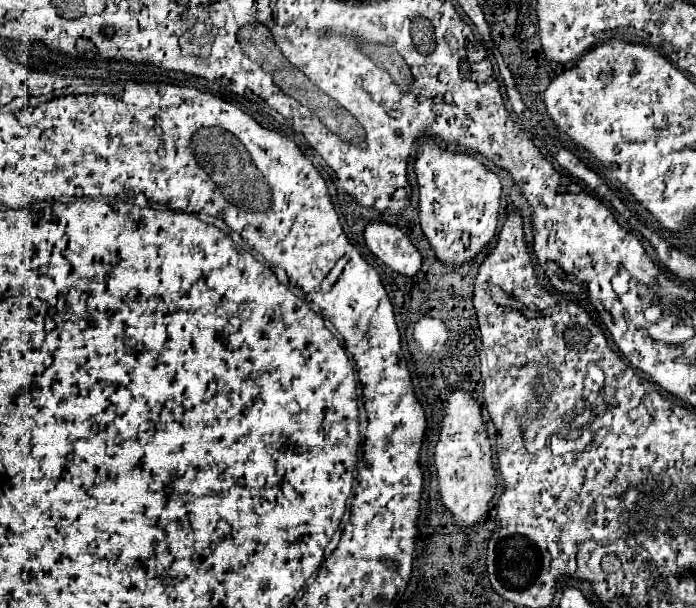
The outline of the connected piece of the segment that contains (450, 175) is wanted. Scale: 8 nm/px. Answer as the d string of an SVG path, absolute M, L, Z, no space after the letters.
M430 144L420 146L414 168L420 186L420 226L436 258L450 268L474 262L496 234L500 210L498 176L464 152L450 152Z

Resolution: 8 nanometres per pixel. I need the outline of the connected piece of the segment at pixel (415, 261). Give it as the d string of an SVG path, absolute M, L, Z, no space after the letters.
M370 222L364 230L366 246L386 266L402 276L416 276L422 270L422 256L410 238L398 228L384 222Z

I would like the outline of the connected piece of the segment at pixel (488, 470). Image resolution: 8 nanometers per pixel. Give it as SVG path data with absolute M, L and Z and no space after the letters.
M452 392L444 402L446 414L436 446L436 474L442 502L454 514L458 526L472 526L488 510L488 502L496 492L492 466L492 446L482 424L482 408L466 392Z

